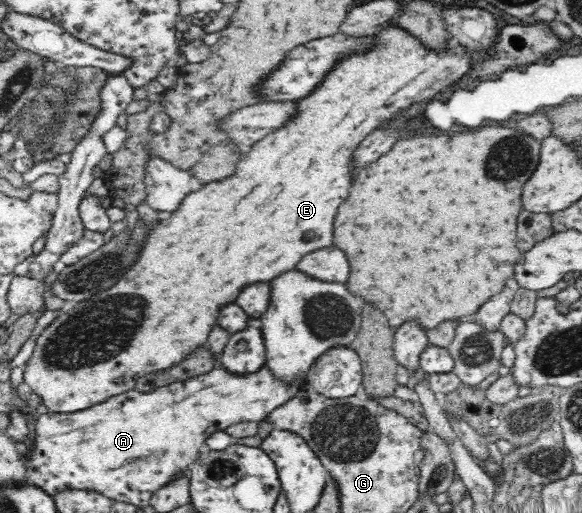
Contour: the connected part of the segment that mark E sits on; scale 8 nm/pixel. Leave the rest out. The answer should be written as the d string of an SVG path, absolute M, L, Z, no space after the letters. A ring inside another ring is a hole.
M399 29L383 33L385 45L377 53L353 57L353 61L338 66L325 77L319 89L298 101L299 115L295 121L244 149L233 175L189 192L177 211L155 221L129 269L113 285L89 301L65 301L60 314L37 337L23 373L23 381L50 412L87 409L113 393L133 389L135 381L149 373L179 365L191 353L207 346L221 309L233 303L247 285L269 283L287 271L294 271L303 255L331 245L337 207L351 187L347 163L357 143L381 119L389 119L411 103L431 99L441 89L447 90L469 73L474 62L467 49L455 41L449 52L435 55L423 51L419 41Z

